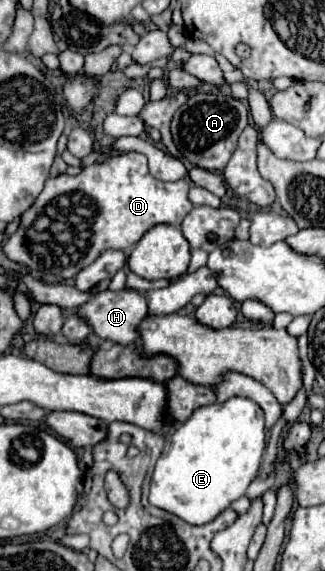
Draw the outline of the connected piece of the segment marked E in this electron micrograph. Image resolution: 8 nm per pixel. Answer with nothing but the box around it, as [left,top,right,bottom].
[149,396,265,524]

